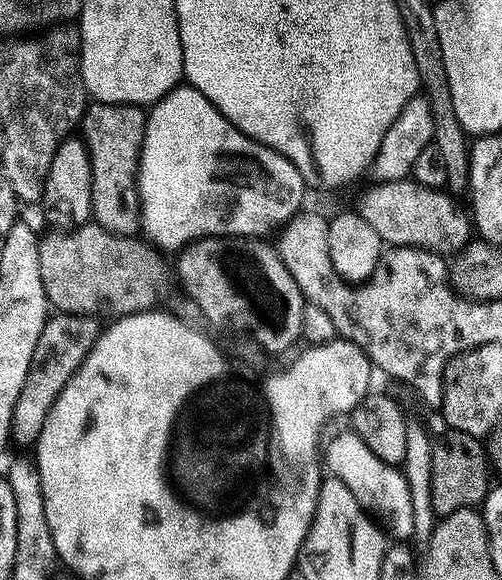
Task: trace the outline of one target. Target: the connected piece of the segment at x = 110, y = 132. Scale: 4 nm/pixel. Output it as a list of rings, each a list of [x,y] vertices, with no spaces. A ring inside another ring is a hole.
[[[91,102],[82,114],[80,138],[88,149],[92,169],[93,222],[114,235],[139,234],[142,206],[138,200],[138,158],[146,132],[147,112],[132,103]]]

